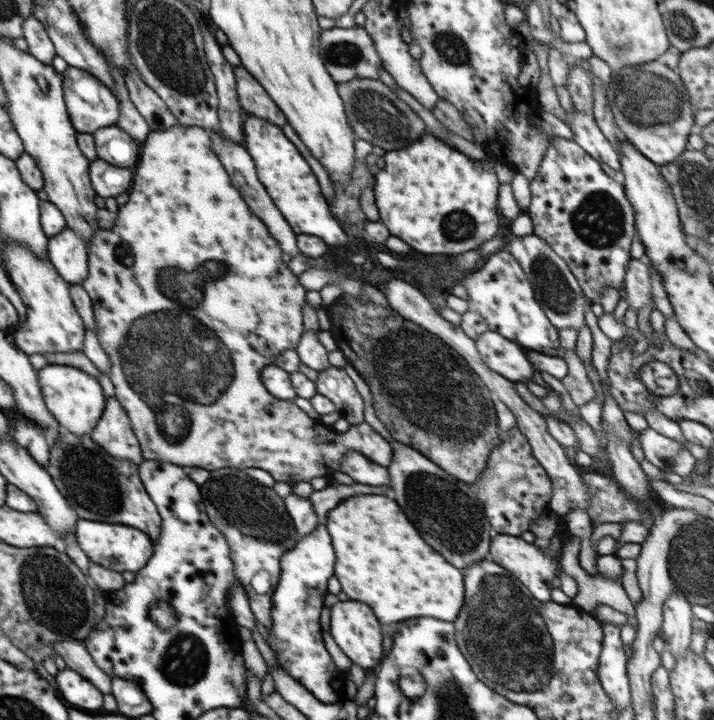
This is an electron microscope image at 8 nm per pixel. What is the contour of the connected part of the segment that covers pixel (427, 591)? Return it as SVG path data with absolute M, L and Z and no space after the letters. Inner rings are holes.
M376 494L348 498L328 512L326 528L336 550L336 578L340 580L341 590L348 594L350 600L366 602L380 622L392 624L418 616L430 616L446 622L454 622L458 618L464 604L462 572L420 538L412 522L394 500Z

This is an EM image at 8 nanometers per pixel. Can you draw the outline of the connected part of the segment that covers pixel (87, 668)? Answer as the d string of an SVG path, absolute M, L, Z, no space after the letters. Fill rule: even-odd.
M61 640L54 643L54 650L64 659L67 668L75 670L89 680L102 694L111 693L111 678L94 662L82 640Z

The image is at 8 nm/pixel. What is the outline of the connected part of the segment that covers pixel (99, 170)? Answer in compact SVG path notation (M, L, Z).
M98 158L89 166L89 173L94 190L104 199L129 191L133 182L132 172L128 168L114 166Z

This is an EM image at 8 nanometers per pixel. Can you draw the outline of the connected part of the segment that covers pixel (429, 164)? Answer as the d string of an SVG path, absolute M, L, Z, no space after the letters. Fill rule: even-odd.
M427 132L426 136L422 136L422 140L410 144L408 148L394 150L384 156L384 170L380 168L373 186L382 224L390 230L392 236L402 238L414 250L424 254L456 256L468 250L476 250L486 240L496 237L496 232L500 228L497 198L501 182L497 177L498 164L494 160L494 166L472 160L430 134Z

